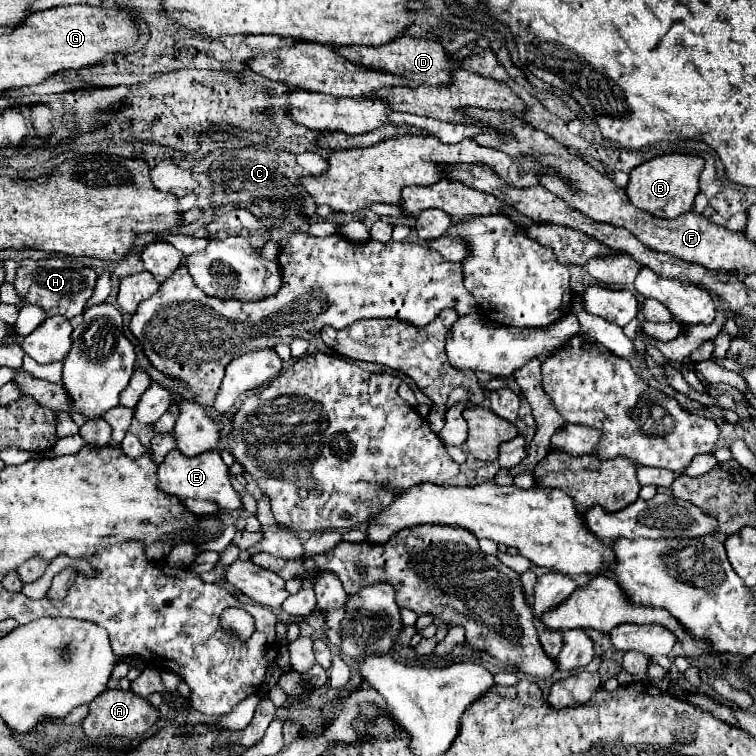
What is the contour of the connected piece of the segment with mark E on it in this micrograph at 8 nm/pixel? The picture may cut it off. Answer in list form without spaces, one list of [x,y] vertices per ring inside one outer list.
[[[177,449],[169,451],[163,459],[163,463],[157,469],[159,475],[159,487],[169,493],[175,495],[179,499],[203,499],[203,501],[213,501],[219,505],[219,509],[239,509],[243,507],[241,495],[233,489],[233,485],[229,483],[229,469],[223,463],[219,451],[205,451],[197,457],[185,457],[181,455]]]

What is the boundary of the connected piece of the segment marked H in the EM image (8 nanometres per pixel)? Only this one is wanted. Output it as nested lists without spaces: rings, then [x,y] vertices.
[[[23,259],[19,261],[17,275],[15,275],[15,291],[17,295],[29,303],[41,307],[49,317],[51,315],[63,315],[67,319],[73,319],[83,313],[87,301],[91,299],[95,291],[99,273],[87,265],[63,261],[63,259]]]

